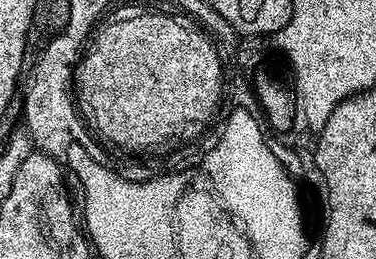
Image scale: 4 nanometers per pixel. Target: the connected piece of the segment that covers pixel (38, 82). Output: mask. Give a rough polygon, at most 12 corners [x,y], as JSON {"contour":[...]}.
{"contour":[[67,22],[36,53],[23,127],[62,161],[99,144],[77,111],[75,76],[91,33]]}

